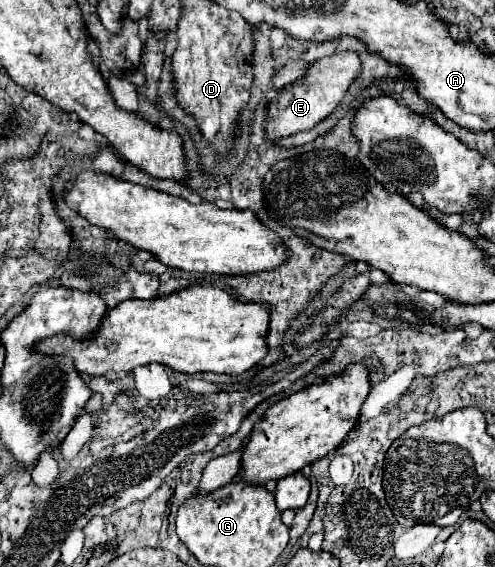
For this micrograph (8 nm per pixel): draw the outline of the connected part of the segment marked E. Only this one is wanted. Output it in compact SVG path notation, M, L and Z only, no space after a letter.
M352 51L334 53L330 57L322 57L314 61L302 77L294 83L286 85L274 99L268 99L268 117L264 123L264 133L270 141L278 141L298 131L308 131L322 119L326 119L334 107L342 101L348 87L360 73L360 59Z

